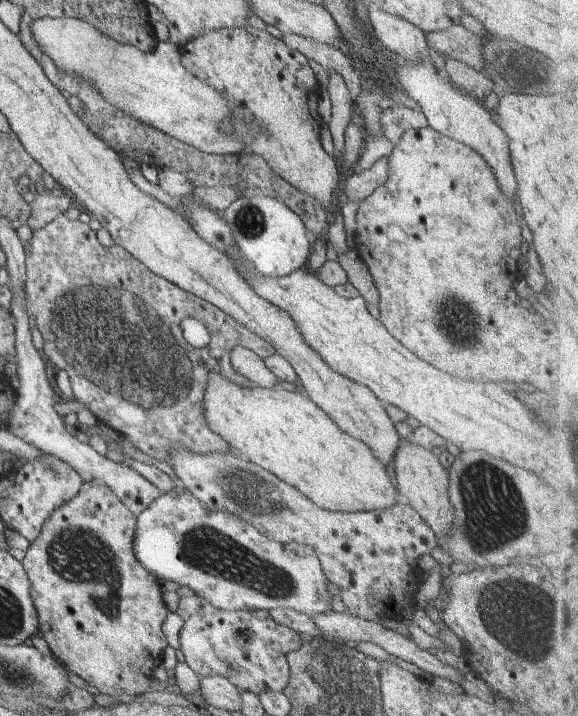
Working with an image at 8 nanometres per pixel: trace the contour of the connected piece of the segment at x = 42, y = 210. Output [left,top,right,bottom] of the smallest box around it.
[27,190,71,232]

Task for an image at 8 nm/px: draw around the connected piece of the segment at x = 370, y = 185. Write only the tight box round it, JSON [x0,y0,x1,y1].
[341,158,389,201]

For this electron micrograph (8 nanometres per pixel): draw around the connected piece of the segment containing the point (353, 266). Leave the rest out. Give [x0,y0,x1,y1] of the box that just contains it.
[339,250,379,305]

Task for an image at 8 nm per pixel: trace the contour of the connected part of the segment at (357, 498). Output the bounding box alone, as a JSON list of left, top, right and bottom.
[205,372,401,513]

